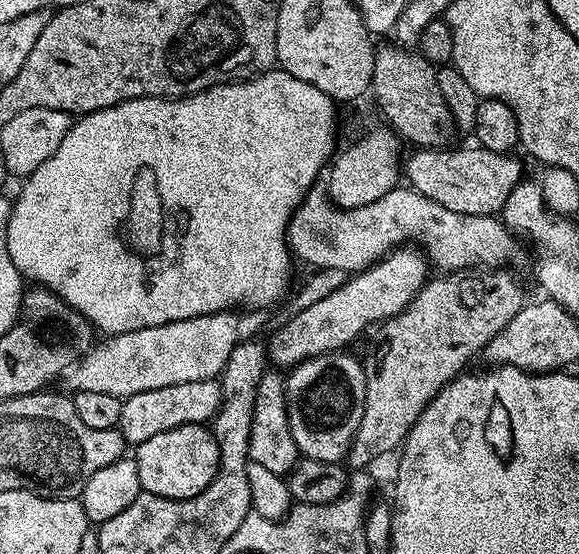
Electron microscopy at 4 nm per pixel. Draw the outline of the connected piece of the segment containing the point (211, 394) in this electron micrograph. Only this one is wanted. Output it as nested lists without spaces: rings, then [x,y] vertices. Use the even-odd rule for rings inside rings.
[[[215,379],[181,382],[125,399],[118,427],[125,441],[135,446],[146,442],[146,438],[154,438],[154,434],[162,434],[162,430],[174,430],[183,424],[207,425],[219,408],[220,386]]]

